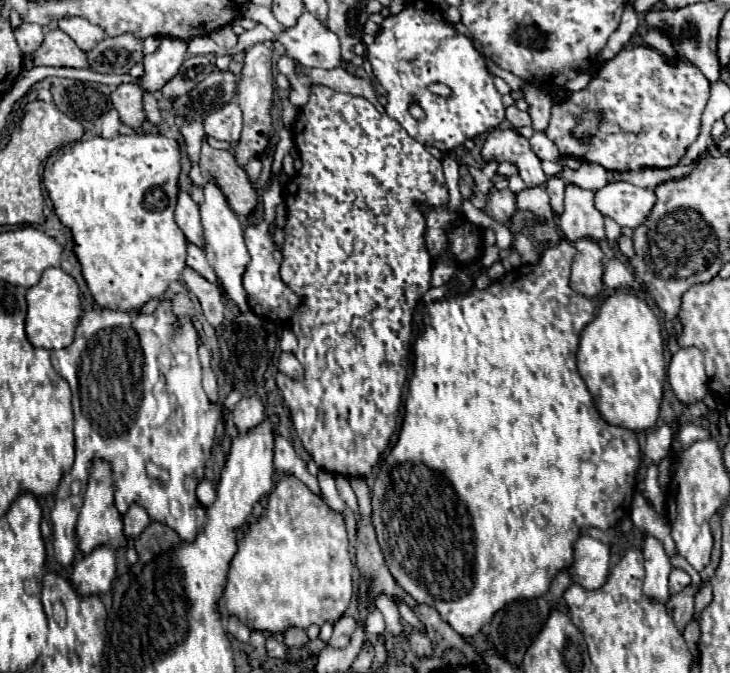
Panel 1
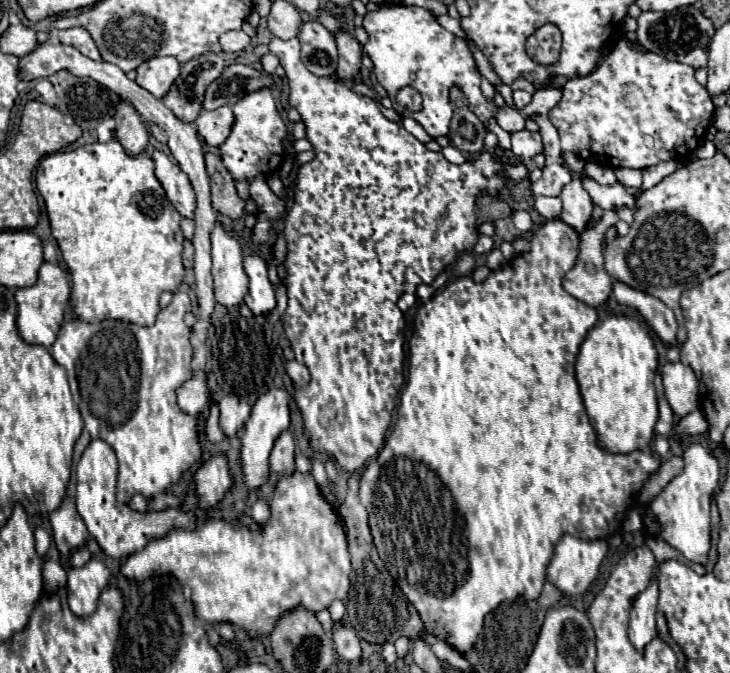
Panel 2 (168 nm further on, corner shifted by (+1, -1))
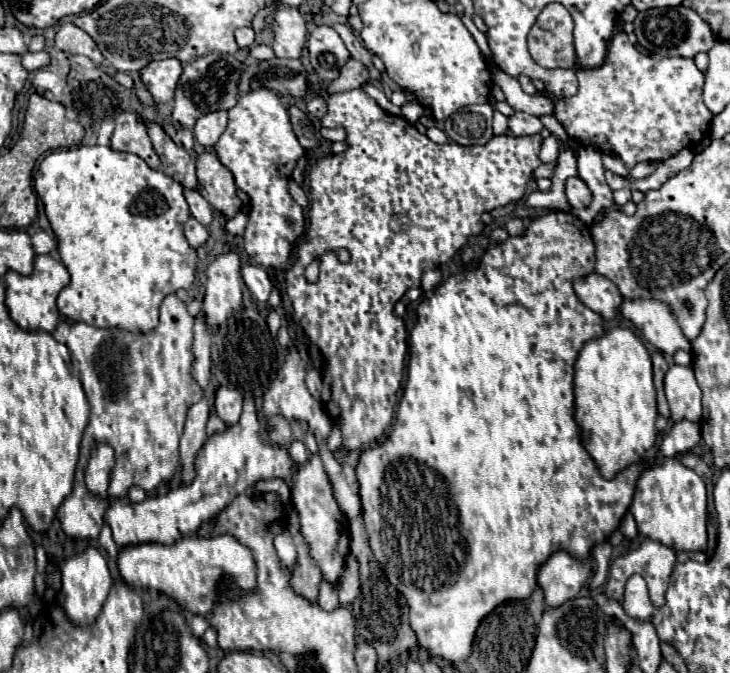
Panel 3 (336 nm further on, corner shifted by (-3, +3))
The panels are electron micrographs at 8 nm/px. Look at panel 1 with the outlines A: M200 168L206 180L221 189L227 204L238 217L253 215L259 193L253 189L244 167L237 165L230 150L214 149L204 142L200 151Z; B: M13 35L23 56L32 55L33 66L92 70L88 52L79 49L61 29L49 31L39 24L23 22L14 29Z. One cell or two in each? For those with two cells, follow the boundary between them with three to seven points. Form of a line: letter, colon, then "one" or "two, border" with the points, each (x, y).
A: one
B: two, border (45, 29), (40, 44), (32, 54)

